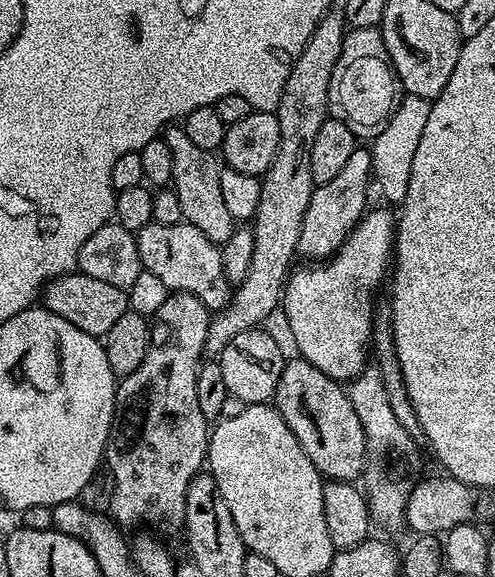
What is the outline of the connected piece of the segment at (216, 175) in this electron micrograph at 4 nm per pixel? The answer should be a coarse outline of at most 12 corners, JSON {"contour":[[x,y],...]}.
{"contour":[[183,126],[162,138],[183,222],[223,245],[234,221],[222,198],[221,160]]}

